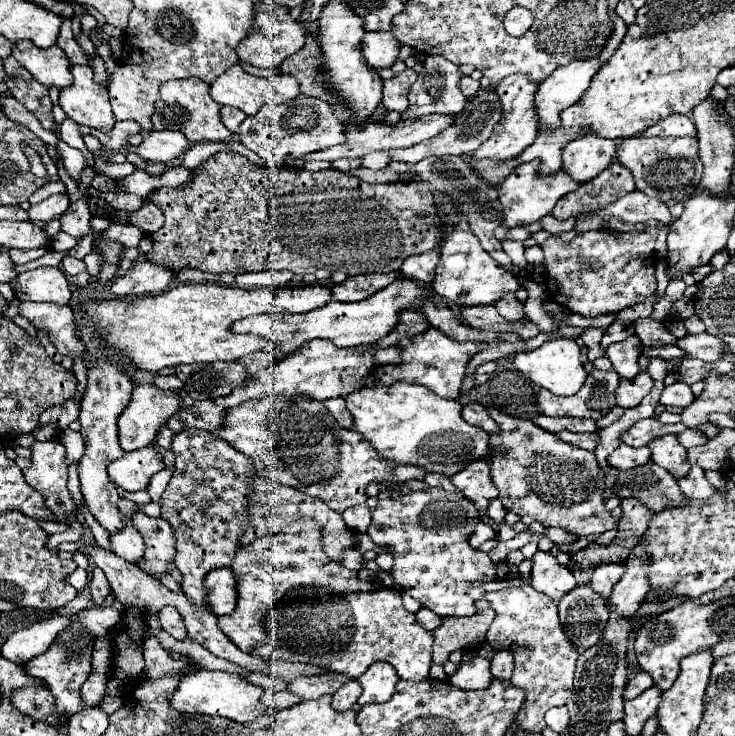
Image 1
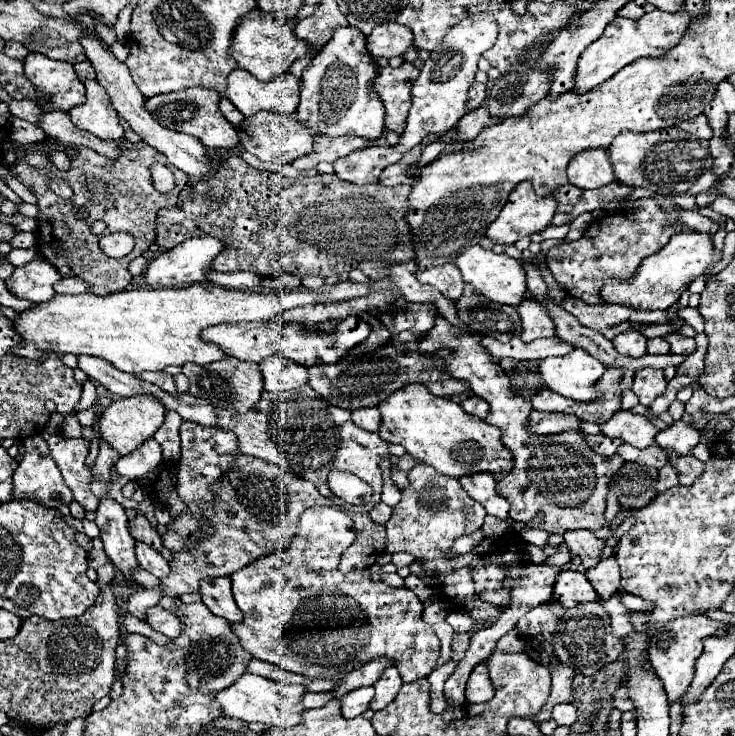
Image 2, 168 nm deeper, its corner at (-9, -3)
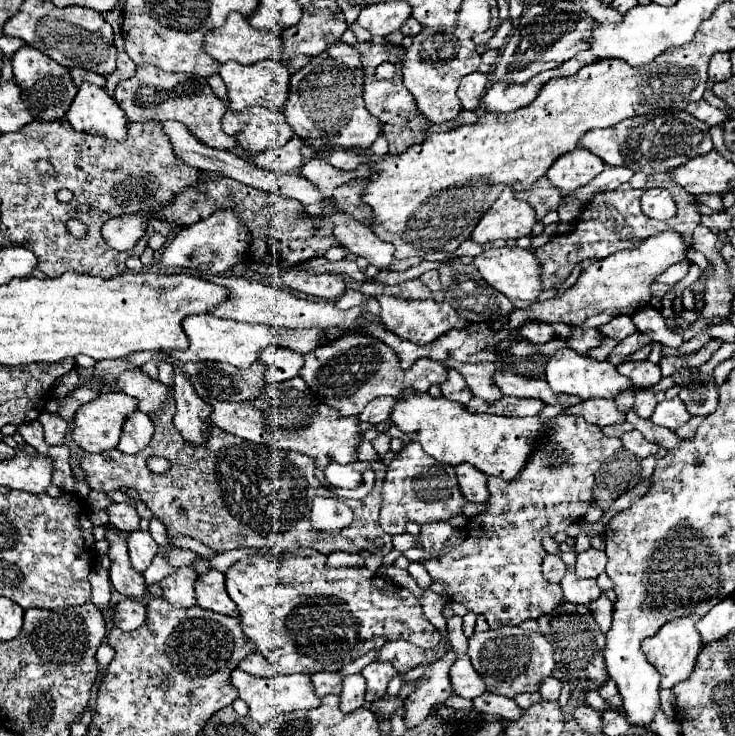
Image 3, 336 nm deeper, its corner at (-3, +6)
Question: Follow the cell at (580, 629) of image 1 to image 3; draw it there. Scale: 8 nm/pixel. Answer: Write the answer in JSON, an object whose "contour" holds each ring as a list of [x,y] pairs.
{"contour":[[[560,604],[554,612],[540,616],[538,624],[540,634],[546,634],[546,640],[554,646],[556,662],[564,672],[568,672],[568,678],[588,678],[598,682],[604,682],[608,678],[604,664],[606,636],[600,632],[600,626],[596,624],[586,606]]]}

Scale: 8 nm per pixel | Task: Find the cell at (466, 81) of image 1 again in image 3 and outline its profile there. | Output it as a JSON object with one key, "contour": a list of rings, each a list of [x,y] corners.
{"contour":[[[472,72],[472,74],[464,76],[460,80],[460,86],[458,86],[458,92],[456,92],[458,98],[460,98],[462,110],[476,110],[476,108],[480,108],[480,98],[486,92],[488,84],[490,84],[488,74]]]}

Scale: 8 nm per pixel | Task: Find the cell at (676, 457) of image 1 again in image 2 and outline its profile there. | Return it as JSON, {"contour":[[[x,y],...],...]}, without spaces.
{"contour":[[[674,421],[664,431],[658,431],[656,443],[660,447],[672,447],[678,455],[688,455],[700,443],[700,431],[686,421]]]}

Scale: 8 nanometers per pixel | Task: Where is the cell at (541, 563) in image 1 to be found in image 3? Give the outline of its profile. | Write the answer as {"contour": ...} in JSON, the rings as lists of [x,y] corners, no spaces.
{"contour":[[[566,572],[560,586],[564,590],[564,600],[572,602],[572,604],[590,604],[592,600],[596,600],[602,594],[596,580],[578,578],[574,572]]]}

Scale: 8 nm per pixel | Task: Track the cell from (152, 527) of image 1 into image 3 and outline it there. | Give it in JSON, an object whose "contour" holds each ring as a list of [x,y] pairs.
{"contour":[[[112,504],[110,508],[106,508],[106,512],[108,512],[110,524],[114,528],[124,530],[124,532],[140,530],[140,516],[138,516],[134,506],[130,506],[130,504]]]}

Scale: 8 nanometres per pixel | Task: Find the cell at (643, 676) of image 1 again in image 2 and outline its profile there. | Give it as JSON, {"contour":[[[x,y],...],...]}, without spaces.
{"contour":[[[620,685],[620,689],[616,689],[616,695],[614,695],[614,707],[620,709],[620,711],[630,711],[630,709],[634,707],[634,703],[630,701],[630,697],[628,697],[624,685]]]}

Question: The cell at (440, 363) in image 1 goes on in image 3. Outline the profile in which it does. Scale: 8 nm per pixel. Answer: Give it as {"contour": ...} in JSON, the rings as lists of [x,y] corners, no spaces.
{"contour":[[[350,332],[338,338],[338,342],[330,342],[320,346],[318,350],[312,350],[304,356],[304,366],[300,370],[300,376],[304,382],[312,388],[312,392],[326,402],[328,406],[334,406],[340,414],[356,416],[364,410],[364,406],[380,396],[392,396],[400,398],[402,390],[424,390],[432,384],[444,384],[448,370],[434,360],[420,358],[414,362],[412,368],[402,370],[398,368],[398,356],[394,350],[390,350],[384,342],[364,334],[364,332]]]}

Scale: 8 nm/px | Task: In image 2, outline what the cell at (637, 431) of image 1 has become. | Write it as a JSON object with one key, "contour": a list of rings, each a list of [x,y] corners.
{"contour":[[[624,409],[616,411],[610,421],[602,423],[600,431],[606,437],[620,437],[624,443],[638,449],[654,445],[654,437],[658,433],[658,429],[644,415],[636,415]]]}

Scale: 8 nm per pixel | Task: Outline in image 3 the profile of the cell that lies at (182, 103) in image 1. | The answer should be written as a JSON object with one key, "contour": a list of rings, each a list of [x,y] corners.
{"contour":[[[140,66],[130,80],[122,80],[114,92],[116,102],[126,112],[130,122],[164,122],[178,120],[190,128],[190,132],[204,144],[220,150],[232,150],[236,140],[222,130],[222,116],[226,104],[212,92],[206,78],[188,76],[188,74],[166,74],[154,66]]]}

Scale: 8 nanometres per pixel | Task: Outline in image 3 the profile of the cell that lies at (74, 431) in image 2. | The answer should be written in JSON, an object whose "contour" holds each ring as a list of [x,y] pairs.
{"contour":[[[42,412],[38,422],[44,426],[44,438],[46,438],[48,444],[52,444],[52,446],[64,444],[64,438],[66,438],[66,432],[68,432],[68,422],[62,416]]]}

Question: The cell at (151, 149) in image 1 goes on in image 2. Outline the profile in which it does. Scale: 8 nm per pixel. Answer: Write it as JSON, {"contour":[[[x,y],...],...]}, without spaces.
{"contour":[[[52,111],[52,113],[40,113],[36,123],[48,137],[54,137],[60,143],[70,143],[78,147],[88,147],[92,151],[98,151],[110,159],[118,157],[118,147],[112,141],[102,141],[86,131],[76,129],[76,125],[70,121],[66,111]]]}

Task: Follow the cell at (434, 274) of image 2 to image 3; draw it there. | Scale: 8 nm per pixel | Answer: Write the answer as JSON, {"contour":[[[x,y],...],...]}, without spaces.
{"contour":[[[430,270],[430,272],[424,272],[422,276],[420,276],[420,280],[434,292],[434,298],[438,296],[438,292],[442,290],[440,288],[440,274],[438,274],[438,270]]]}

